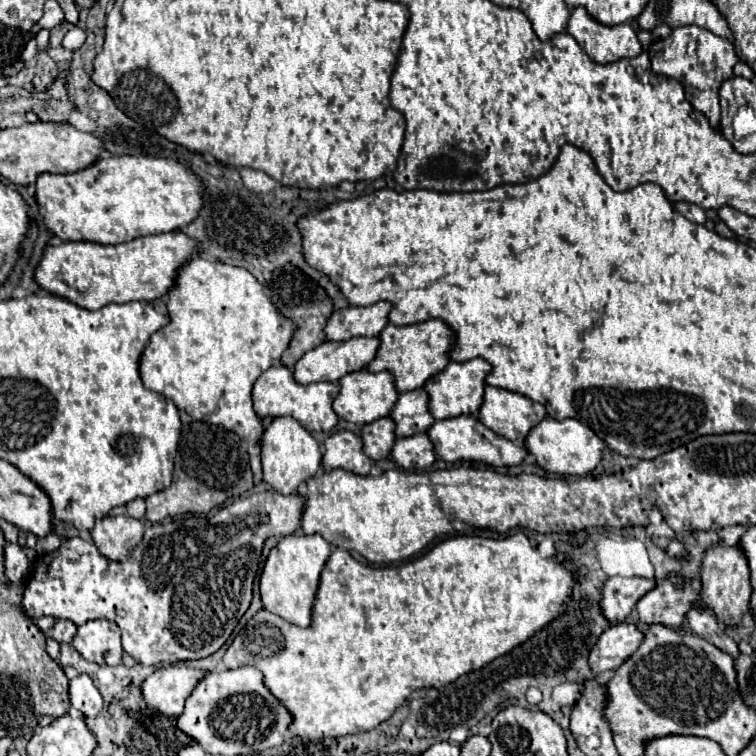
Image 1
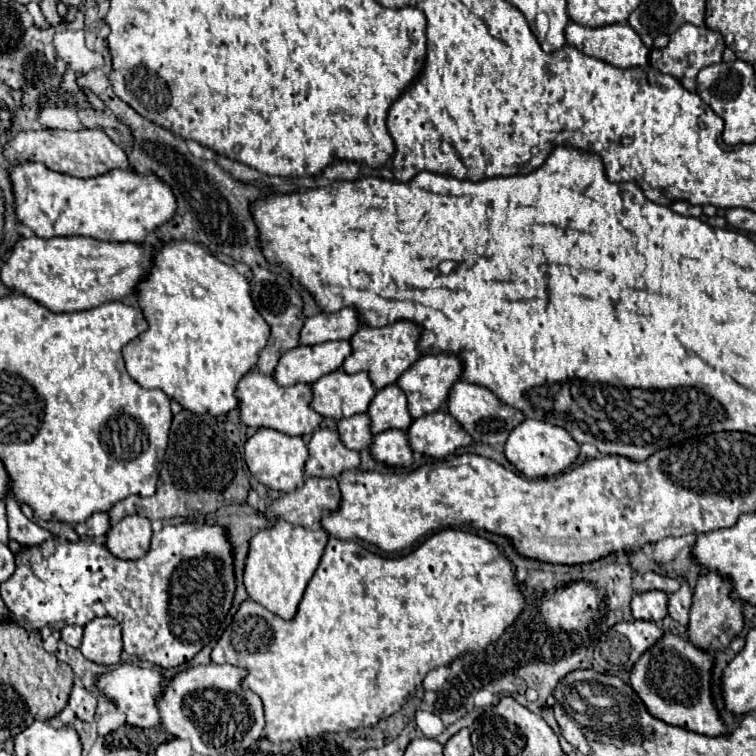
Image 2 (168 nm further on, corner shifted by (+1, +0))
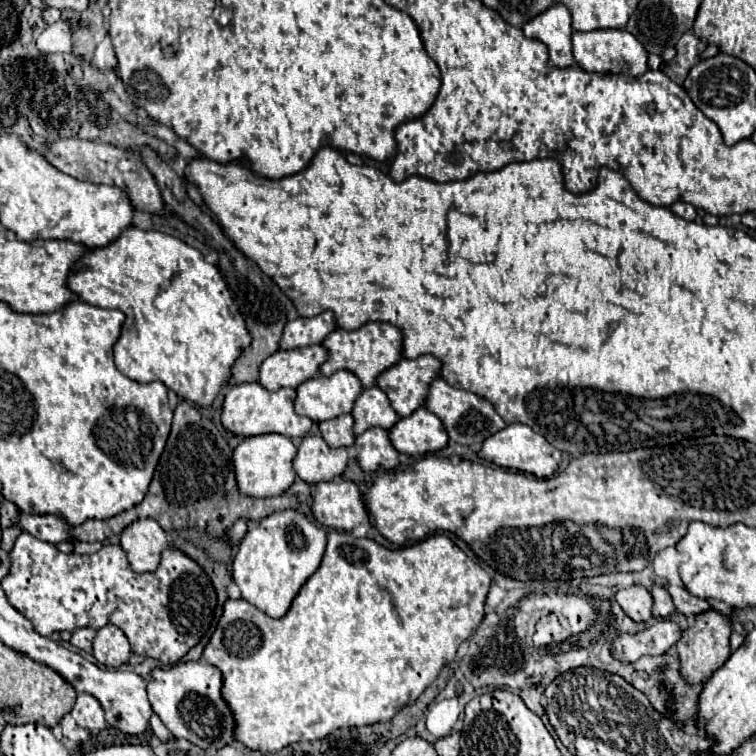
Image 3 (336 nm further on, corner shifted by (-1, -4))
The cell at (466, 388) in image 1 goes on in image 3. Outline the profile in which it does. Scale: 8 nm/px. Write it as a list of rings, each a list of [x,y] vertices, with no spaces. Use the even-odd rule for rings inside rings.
[[[419,356],[417,360],[403,358],[379,376],[377,386],[387,392],[399,416],[411,416],[417,408],[425,406],[433,380],[441,376],[439,372],[441,360],[435,356]]]

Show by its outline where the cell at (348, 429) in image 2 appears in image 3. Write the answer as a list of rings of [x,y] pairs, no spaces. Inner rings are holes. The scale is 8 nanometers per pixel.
[[[337,416],[333,420],[325,420],[319,424],[321,436],[325,442],[333,448],[345,446],[351,448],[355,444],[355,432],[353,432],[353,416]]]

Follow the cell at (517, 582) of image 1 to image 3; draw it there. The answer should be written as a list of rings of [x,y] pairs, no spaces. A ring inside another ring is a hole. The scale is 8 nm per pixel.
[[[335,530],[329,534],[327,550],[319,570],[305,582],[305,588],[301,588],[289,612],[281,620],[265,616],[257,606],[253,606],[243,598],[227,600],[217,630],[213,632],[207,648],[203,650],[203,658],[209,664],[217,666],[225,676],[223,692],[225,700],[229,700],[229,706],[233,708],[233,714],[237,716],[237,740],[249,746],[251,750],[279,752],[281,748],[293,742],[321,740],[339,728],[359,728],[375,722],[389,722],[403,706],[415,702],[425,692],[425,688],[439,676],[441,668],[455,658],[459,644],[465,642],[471,636],[471,632],[477,630],[477,626],[481,624],[485,616],[485,600],[489,588],[491,588],[491,576],[477,562],[473,562],[451,538],[443,534],[435,534],[407,548],[391,550],[375,544],[373,540],[355,538],[349,532]]]

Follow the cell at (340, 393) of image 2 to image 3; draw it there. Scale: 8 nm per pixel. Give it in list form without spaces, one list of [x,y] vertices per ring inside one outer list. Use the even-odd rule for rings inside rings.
[[[349,370],[335,372],[333,376],[317,374],[315,378],[297,386],[295,412],[319,424],[341,414],[351,414],[361,392],[363,386],[359,378]]]

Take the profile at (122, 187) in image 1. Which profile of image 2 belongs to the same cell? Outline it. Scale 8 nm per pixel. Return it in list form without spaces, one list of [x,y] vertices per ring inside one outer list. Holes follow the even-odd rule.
[[[25,162],[17,164],[9,172],[11,190],[15,198],[15,216],[17,220],[35,232],[39,238],[53,238],[53,236],[91,236],[95,240],[107,242],[143,242],[149,232],[157,226],[171,220],[175,214],[175,196],[171,188],[157,180],[155,176],[139,176],[135,170],[111,170],[97,178],[75,178],[67,174],[59,174],[49,170],[45,164],[39,162]]]

